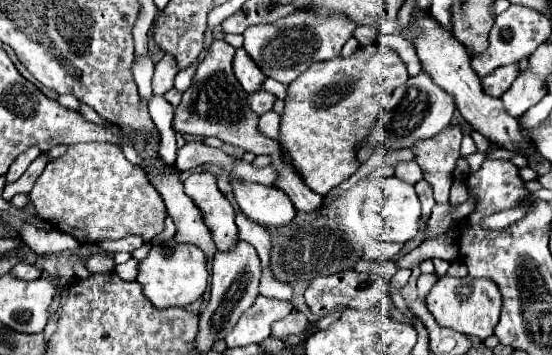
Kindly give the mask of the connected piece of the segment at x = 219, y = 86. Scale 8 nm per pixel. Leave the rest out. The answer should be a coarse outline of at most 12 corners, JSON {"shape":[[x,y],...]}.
{"shape":[[213,41],[175,107],[173,131],[279,155]]}

